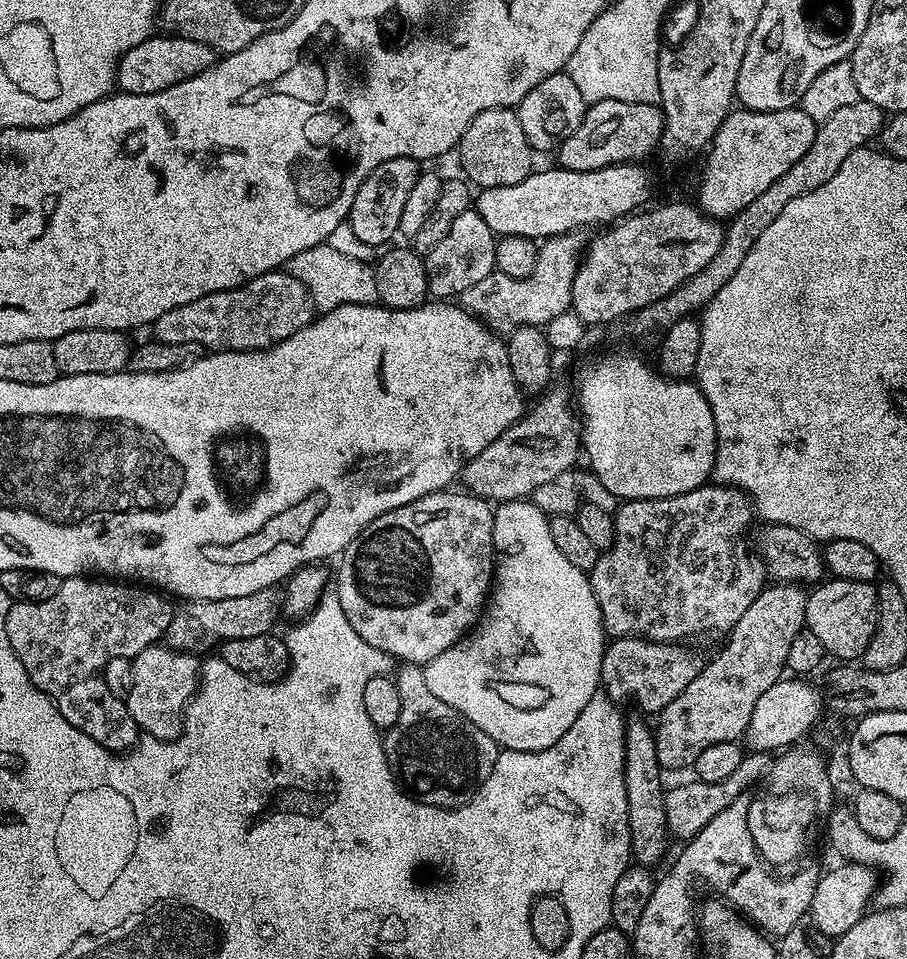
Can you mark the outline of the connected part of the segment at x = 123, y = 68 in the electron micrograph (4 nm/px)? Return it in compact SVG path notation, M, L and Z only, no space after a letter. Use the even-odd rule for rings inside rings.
M153 34L146 42L138 42L126 54L120 56L116 63L116 82L119 91L130 94L158 94L178 82L186 82L186 78L194 78L194 74L202 74L202 70L216 63L217 53L202 42L194 42L190 38L182 38L175 34Z

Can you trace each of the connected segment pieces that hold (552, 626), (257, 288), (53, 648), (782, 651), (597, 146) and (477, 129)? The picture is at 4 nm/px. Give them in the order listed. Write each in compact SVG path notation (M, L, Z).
M525 498L497 503L492 517L494 518L494 534L492 535L494 583L490 589L490 599L482 613L482 619L467 636L463 636L454 646L442 650L442 654L438 654L438 658L423 665L426 686L430 686L432 693L441 702L446 702L446 706L454 706L454 710L458 710L458 714L462 714L467 720L474 722L474 726L478 726L478 730L482 730L482 734L490 734L492 741L501 749L541 752L554 746L554 742L558 742L558 738L562 738L562 734L566 734L566 730L570 730L574 718L578 718L578 714L582 714L582 706L586 706L586 702L590 702L592 695L601 687L600 671L606 647L604 623L602 622L602 614L598 610L598 598L594 598L592 593L589 573L578 570L578 566L573 566L571 562L566 562L566 558L558 551L558 545L554 543L554 538L550 538L550 526L548 525L550 517L546 513L532 504L531 499Z
M287 270L267 272L253 280L247 280L230 290L218 290L206 294L202 298L194 298L194 302L186 302L186 306L174 306L174 310L166 310L162 318L150 325L150 332L155 339L167 344L182 342L198 342L206 350L221 352L253 352L259 348L269 348L286 338L290 338L298 330L302 330L314 319L314 305L308 296L306 286L298 282Z
M87 575L70 576L61 579L57 592L46 598L46 602L13 602L10 614L6 614L6 634L14 654L18 654L18 662L26 666L30 682L51 698L62 718L66 718L70 726L82 730L82 734L90 734L90 738L106 750L119 754L136 747L138 729L127 703L121 697L110 694L110 689L106 687L104 667L114 658L131 658L163 641L164 631L172 621L174 604L171 602L167 595L148 586L133 586L128 582L89 578Z
M772 582L750 602L746 614L727 633L724 649L701 667L674 702L658 713L660 721L654 724L654 731L661 769L691 769L702 750L717 742L739 741L743 737L758 698L785 675L786 653L794 642L794 634L806 627L807 601L808 592L799 583Z
M603 100L587 105L578 130L560 143L559 167L566 170L598 170L610 164L640 162L652 151L657 151L660 135L664 132L664 114L656 104Z
M511 108L482 110L482 114L466 126L466 134L462 134L458 145L459 152L463 175L477 189L514 186L514 182L522 182L522 178L534 171L534 149L526 138L526 130L522 130L519 111Z

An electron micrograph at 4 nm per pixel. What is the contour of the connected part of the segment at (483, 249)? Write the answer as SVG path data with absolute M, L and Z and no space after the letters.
M469 210L458 214L458 218L450 222L450 230L446 230L446 234L438 241L438 246L434 246L434 250L430 250L423 257L429 293L436 298L459 298L463 292L470 290L470 286L482 282L482 278L486 278L486 274L490 274L495 269L497 239L490 226L482 222L476 211Z

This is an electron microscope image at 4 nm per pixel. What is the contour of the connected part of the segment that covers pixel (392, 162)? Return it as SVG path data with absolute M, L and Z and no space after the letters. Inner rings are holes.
M390 158L382 162L368 175L358 186L358 194L354 194L354 202L348 211L347 223L354 230L362 242L373 246L384 246L389 243L388 239L394 237L400 231L402 222L402 206L406 206L406 198L414 182L418 182L422 171L422 164L419 160L406 158ZM382 244L382 245L380 245Z

